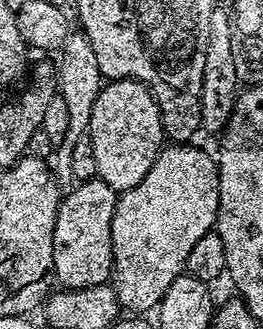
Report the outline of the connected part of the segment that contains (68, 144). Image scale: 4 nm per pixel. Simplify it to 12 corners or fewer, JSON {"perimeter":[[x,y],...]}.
{"perimeter":[[84,32],[66,39],[57,63],[67,133],[51,158],[57,188],[75,185],[71,148],[88,134],[103,86]]}

